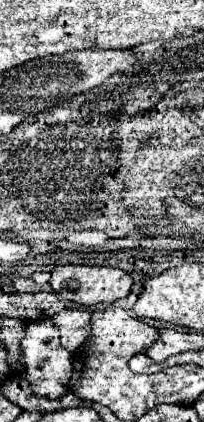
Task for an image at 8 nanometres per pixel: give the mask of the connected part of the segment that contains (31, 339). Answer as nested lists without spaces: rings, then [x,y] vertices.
[[[31,321],[27,323],[27,333],[23,335],[21,341],[21,349],[25,353],[25,379],[29,383],[29,387],[33,389],[33,393],[37,397],[45,397],[45,399],[59,399],[67,393],[67,385],[69,385],[69,377],[71,377],[71,353],[67,349],[61,347],[59,343],[59,331],[55,329],[53,321]]]

